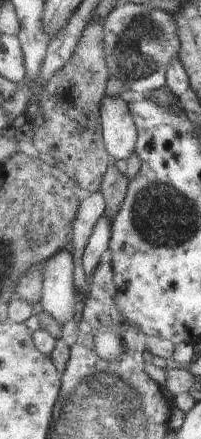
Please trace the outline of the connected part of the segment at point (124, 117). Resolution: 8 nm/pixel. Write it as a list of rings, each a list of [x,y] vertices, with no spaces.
[[[106,96],[102,104],[105,144],[114,161],[129,161],[137,151],[139,126],[130,103],[124,98]]]

